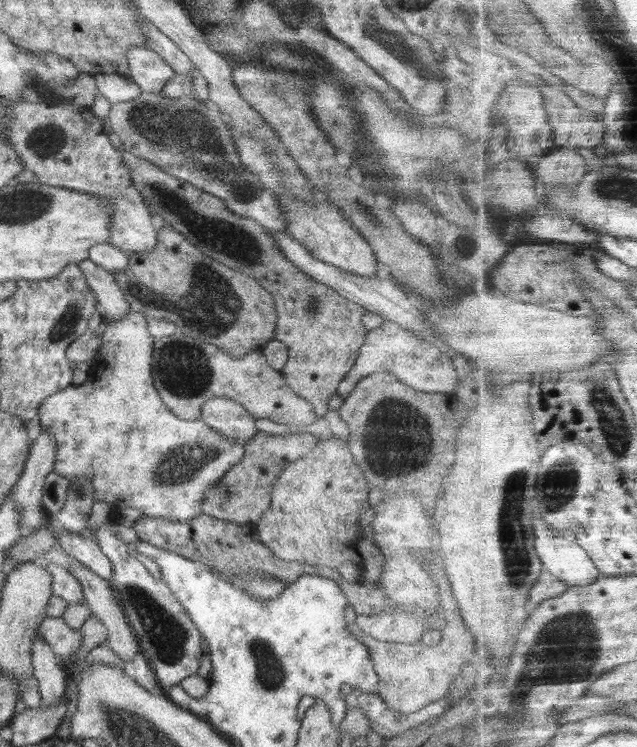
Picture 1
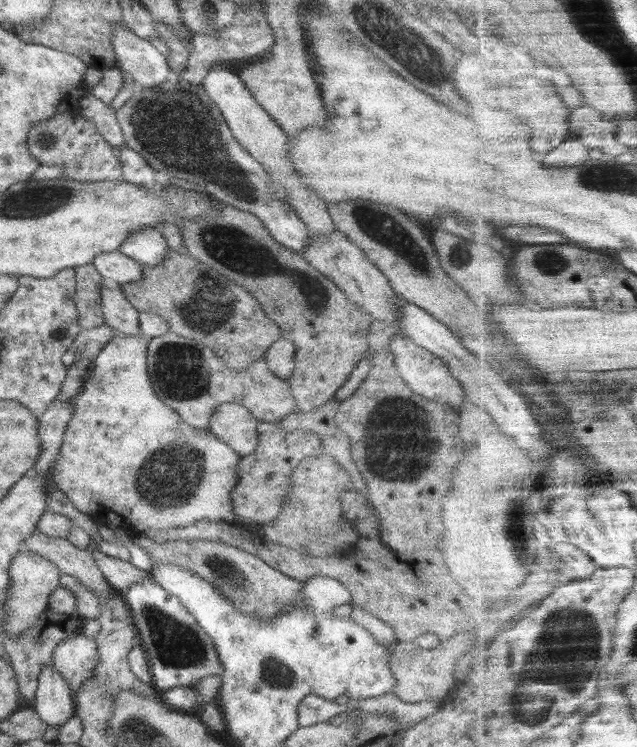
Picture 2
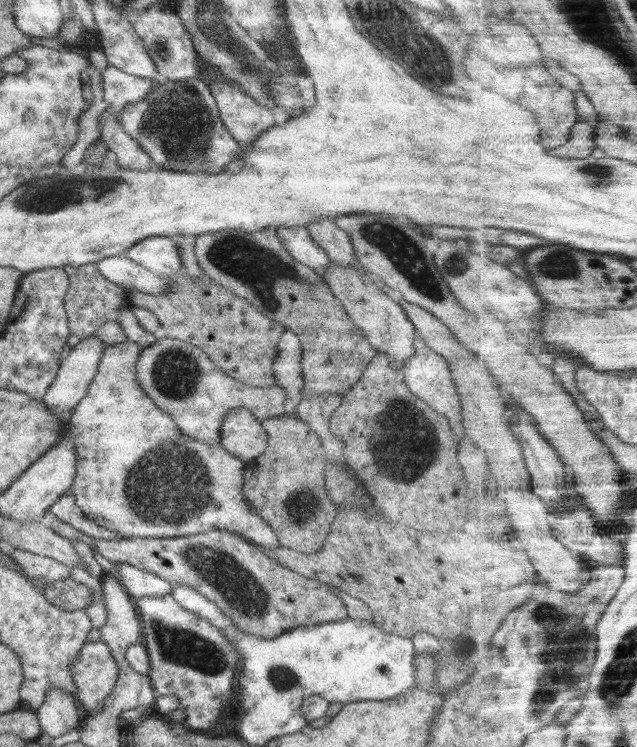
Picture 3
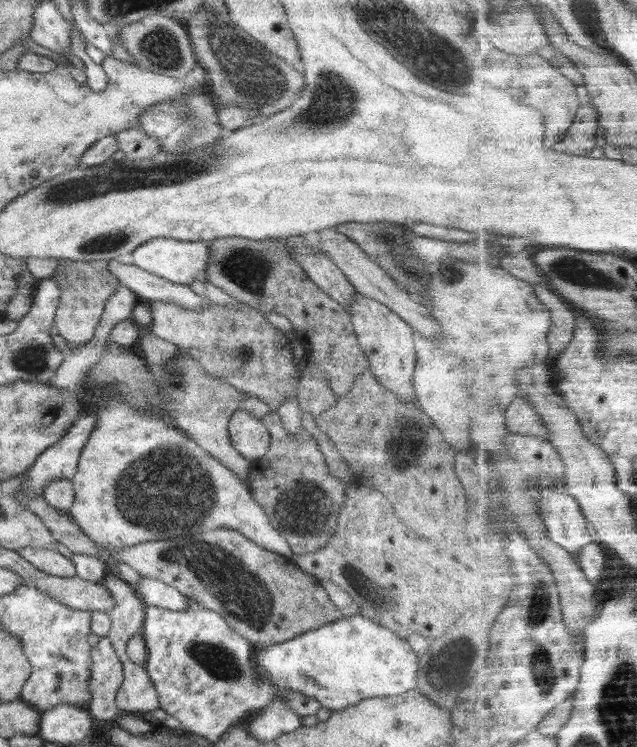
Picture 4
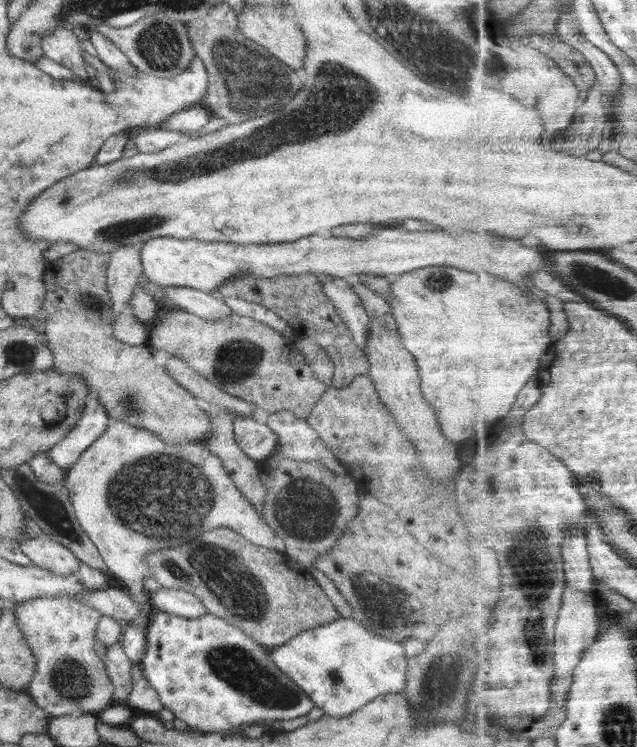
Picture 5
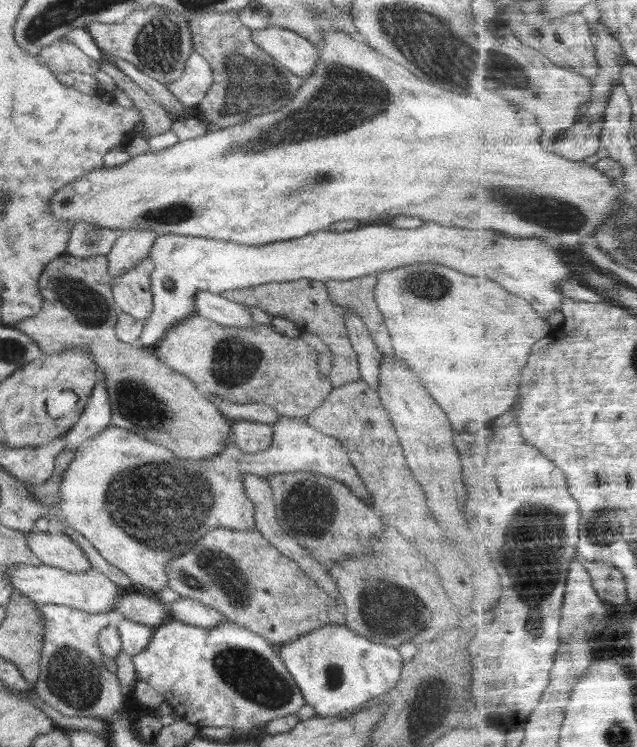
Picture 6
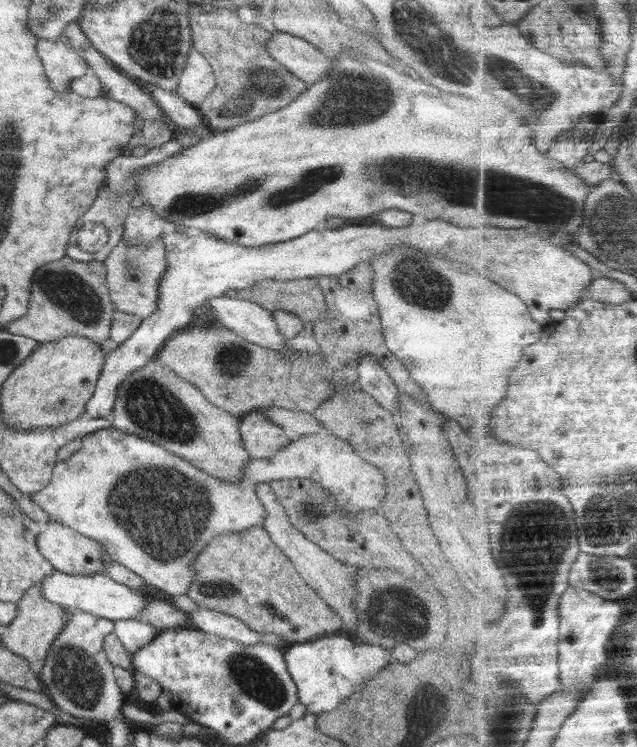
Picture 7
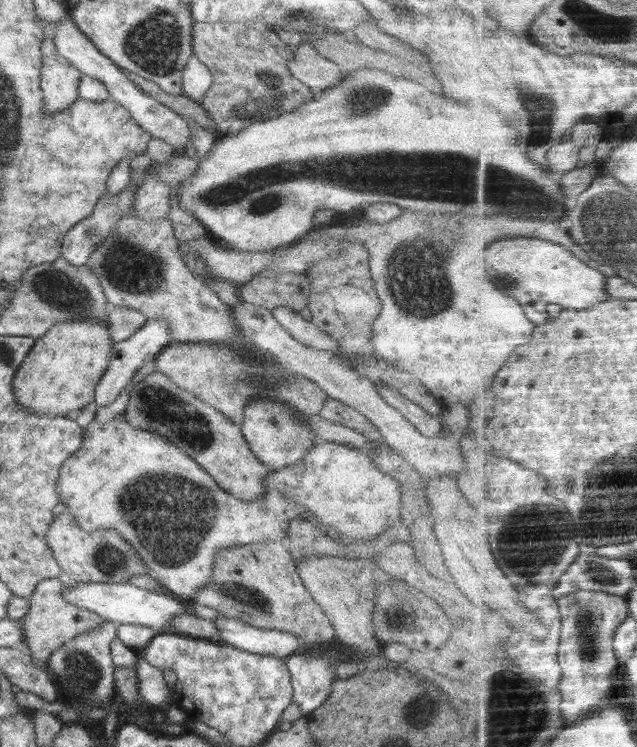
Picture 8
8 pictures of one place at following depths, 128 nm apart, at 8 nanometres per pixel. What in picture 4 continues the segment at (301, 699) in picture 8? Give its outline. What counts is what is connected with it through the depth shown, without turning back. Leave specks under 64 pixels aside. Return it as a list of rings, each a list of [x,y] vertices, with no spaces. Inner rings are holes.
[[[346,617],[302,632],[286,642],[257,646],[253,658],[261,674],[274,685],[311,696],[321,707],[337,712],[361,700],[396,696],[416,689],[420,662],[407,640],[393,634],[392,630]]]

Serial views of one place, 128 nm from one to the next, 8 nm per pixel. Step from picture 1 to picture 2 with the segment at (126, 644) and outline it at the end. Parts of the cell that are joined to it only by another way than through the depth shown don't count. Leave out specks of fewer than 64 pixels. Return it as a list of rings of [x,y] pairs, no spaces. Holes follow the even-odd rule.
[[[38,530],[26,537],[24,547],[54,563],[62,574],[79,578],[101,602],[109,600],[114,588],[107,583],[87,548],[81,549],[67,538],[48,536]]]

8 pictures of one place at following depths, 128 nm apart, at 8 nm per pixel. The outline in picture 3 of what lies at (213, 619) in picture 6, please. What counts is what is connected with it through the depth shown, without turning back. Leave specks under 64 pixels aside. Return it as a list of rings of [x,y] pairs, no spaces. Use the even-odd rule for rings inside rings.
[[[117,564],[118,572],[112,576],[124,586],[124,589],[134,598],[143,596],[168,596],[173,594],[173,586],[166,580],[130,566],[128,564]]]

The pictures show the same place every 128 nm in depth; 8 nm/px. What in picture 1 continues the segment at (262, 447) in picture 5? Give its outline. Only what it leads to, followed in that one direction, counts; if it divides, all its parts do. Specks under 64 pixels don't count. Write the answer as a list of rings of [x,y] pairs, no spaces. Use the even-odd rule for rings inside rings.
[[[210,398],[201,409],[201,420],[234,444],[245,446],[257,433],[255,416],[240,403],[228,398]]]

